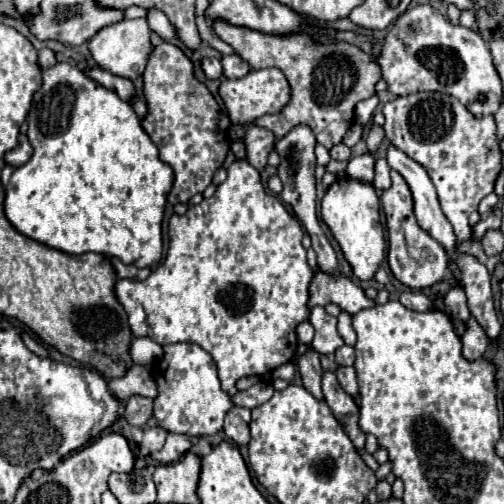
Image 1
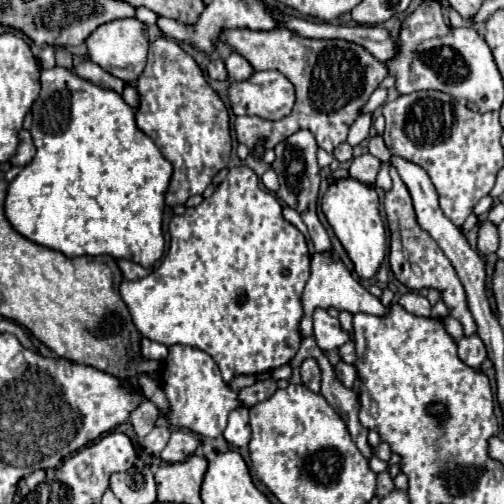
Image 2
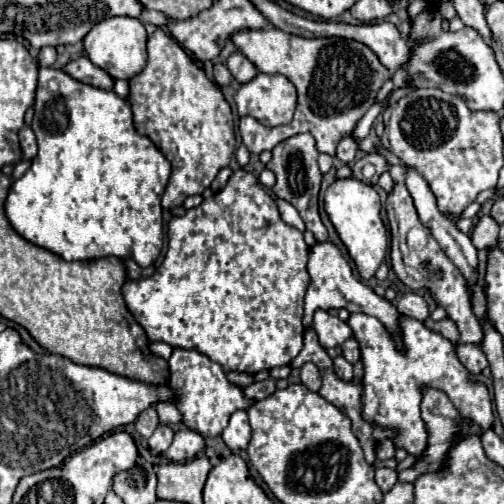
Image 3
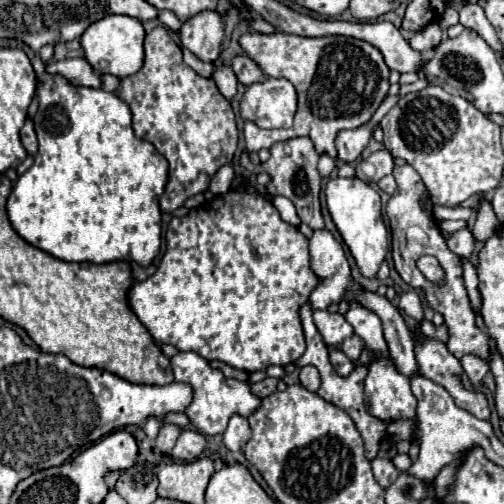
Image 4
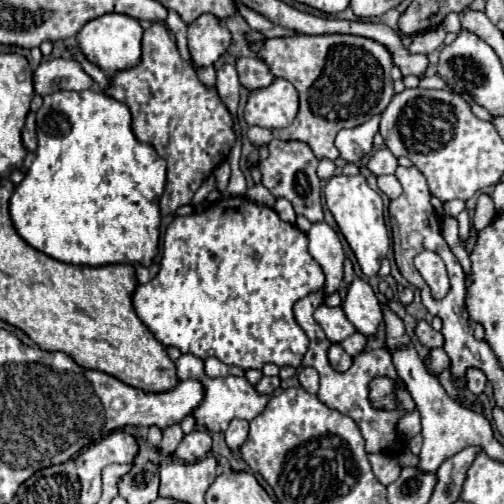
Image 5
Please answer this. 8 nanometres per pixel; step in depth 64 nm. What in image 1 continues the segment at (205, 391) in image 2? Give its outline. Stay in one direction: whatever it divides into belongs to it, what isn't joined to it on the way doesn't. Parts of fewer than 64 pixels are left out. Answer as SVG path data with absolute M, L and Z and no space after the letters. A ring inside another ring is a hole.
M190 342L164 346L162 360L154 366L152 374L158 386L152 416L166 432L176 432L192 438L216 434L222 428L224 416L234 404L232 398L222 392L216 364L204 348Z

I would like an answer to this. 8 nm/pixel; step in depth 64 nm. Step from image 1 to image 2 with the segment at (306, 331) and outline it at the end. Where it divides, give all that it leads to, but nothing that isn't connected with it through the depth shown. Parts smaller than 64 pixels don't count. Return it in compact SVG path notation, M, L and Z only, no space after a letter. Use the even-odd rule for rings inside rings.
M314 254L310 268L312 268L312 274L310 274L310 280L308 280L304 294L302 294L302 304L304 304L304 318L300 322L302 338L312 336L312 312L314 312L314 308L334 306L336 310L346 310L350 314L356 314L356 312L368 312L368 314L376 314L376 316L386 314L388 308L382 306L382 302L376 296L372 296L358 280L354 280L350 270L342 262L334 262L328 254Z

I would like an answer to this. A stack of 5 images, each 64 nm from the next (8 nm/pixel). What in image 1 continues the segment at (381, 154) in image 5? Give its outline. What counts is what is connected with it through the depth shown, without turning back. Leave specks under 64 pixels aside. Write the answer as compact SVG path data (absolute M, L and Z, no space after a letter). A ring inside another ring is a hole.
M362 154L362 156L350 158L346 174L350 178L354 178L354 180L370 184L374 180L374 158L370 154Z

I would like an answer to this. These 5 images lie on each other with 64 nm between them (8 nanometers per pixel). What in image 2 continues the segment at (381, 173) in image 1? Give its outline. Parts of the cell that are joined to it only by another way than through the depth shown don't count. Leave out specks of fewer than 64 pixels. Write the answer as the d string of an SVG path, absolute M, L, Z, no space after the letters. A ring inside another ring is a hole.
M382 162L382 164L380 164L378 178L376 178L376 186L378 186L378 188L382 188L384 192L392 188L392 180L390 180L390 174L388 174L388 170L390 170L390 164L388 164L388 162Z

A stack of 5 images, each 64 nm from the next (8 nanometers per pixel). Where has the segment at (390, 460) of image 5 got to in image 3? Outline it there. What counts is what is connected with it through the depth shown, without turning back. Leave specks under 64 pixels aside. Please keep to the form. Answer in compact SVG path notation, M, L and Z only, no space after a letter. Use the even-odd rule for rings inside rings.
M378 468L376 470L376 484L380 486L382 492L388 492L394 484L396 484L396 472L394 470L388 470L388 468Z

